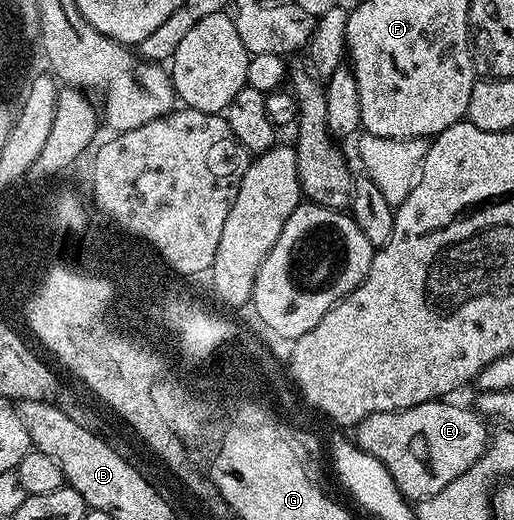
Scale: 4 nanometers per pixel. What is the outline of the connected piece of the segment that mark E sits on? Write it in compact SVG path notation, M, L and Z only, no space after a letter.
M435 401L412 405L399 411L372 413L364 417L353 428L352 439L364 453L371 454L388 469L396 487L407 501L421 501L428 497L436 497L440 489L444 489L456 477L470 470L470 466L486 451L488 431L487 420L477 410L457 407L450 401Z

